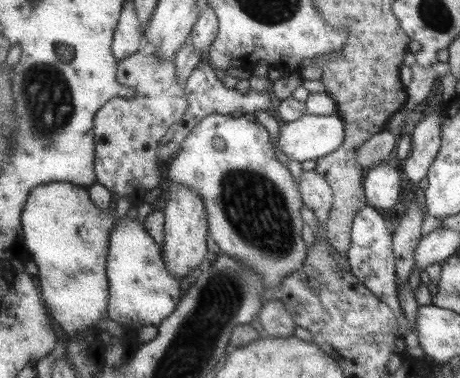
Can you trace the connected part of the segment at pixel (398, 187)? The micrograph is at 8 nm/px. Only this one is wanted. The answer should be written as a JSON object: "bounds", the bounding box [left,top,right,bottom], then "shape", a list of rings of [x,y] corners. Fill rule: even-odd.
{"bounds":[365,161,405,211],"shape":[[[387,161],[377,165],[375,169],[369,169],[365,177],[365,193],[369,199],[369,207],[383,211],[395,207],[403,193],[403,175],[405,173],[395,161]]]}

